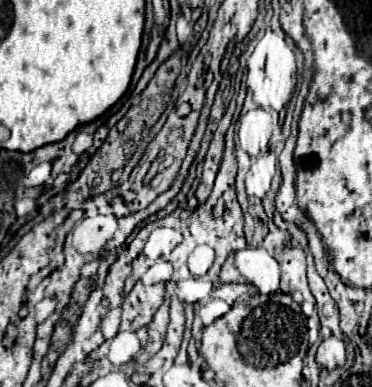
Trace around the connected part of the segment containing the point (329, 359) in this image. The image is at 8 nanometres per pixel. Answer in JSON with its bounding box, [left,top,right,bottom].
[317,338,345,370]

